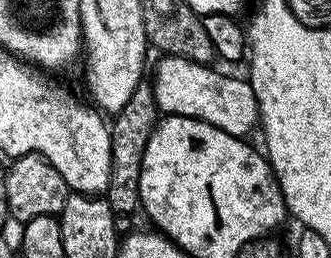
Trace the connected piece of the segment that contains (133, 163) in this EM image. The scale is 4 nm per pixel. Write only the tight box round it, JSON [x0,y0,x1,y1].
[105,84,161,215]

